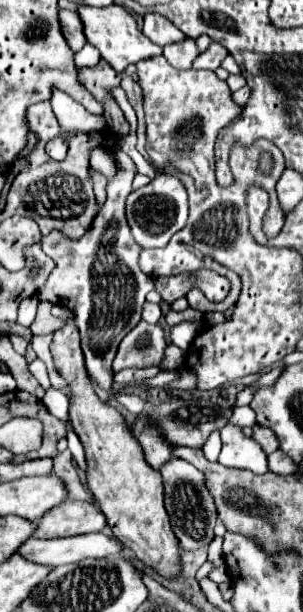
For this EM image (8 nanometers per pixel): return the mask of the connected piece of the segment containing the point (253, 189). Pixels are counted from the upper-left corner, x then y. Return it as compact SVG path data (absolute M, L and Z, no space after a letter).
M249 186L247 190L247 214L249 214L249 232L255 241L263 245L271 245L271 240L262 230L263 216L269 206L269 196L261 186Z

